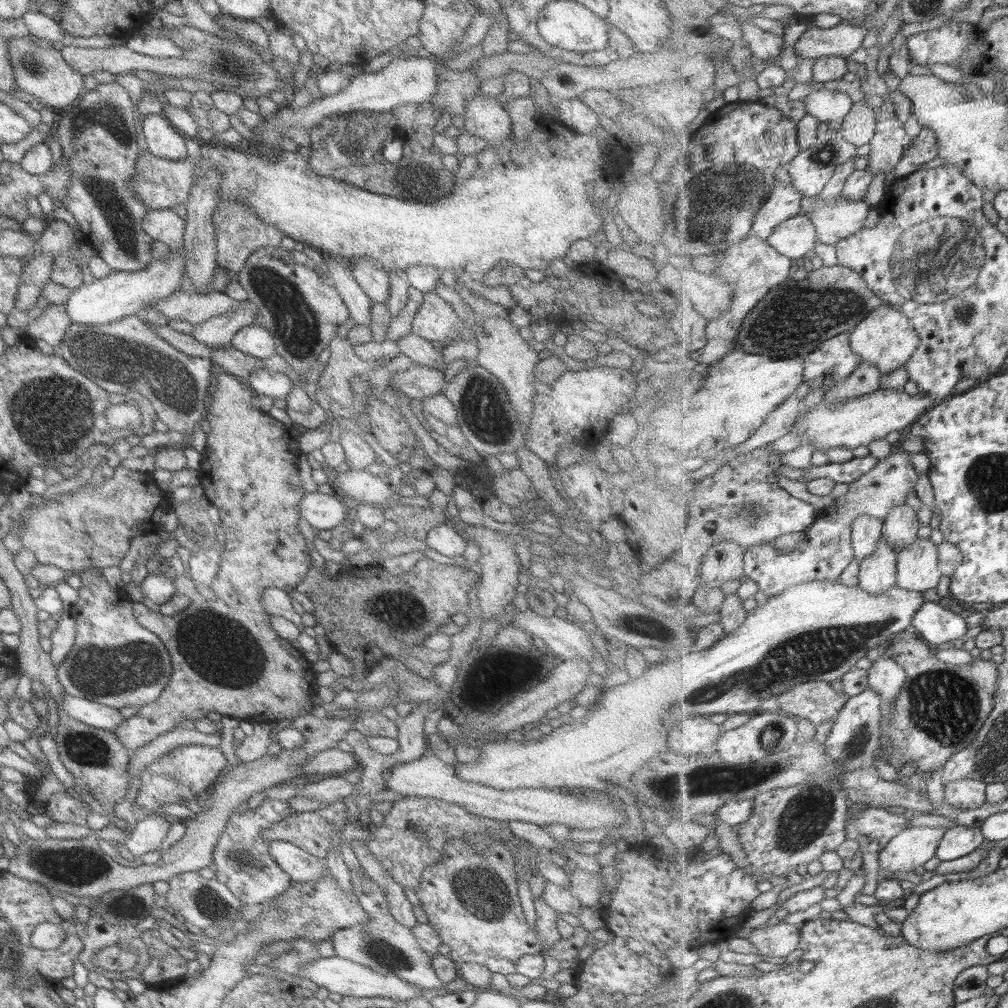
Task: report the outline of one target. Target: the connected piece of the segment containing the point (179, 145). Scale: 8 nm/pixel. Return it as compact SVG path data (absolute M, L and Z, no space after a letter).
M161 115L142 116L141 132L149 154L163 160L178 161L187 158L184 137Z

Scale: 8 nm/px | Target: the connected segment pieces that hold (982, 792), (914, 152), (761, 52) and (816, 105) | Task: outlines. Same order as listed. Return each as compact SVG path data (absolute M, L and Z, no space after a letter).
M973 778L954 780L944 788L944 801L957 809L980 808L987 803L988 783Z
M922 128L918 136L907 146L906 153L893 170L895 177L909 176L925 162L938 156L938 138L933 129Z
M750 18L743 21L742 32L743 38L747 42L747 48L756 58L773 60L785 48L783 36L761 30L761 28L751 23Z
M823 88L811 92L803 102L808 114L819 118L820 122L836 125L842 123L853 108L849 94Z

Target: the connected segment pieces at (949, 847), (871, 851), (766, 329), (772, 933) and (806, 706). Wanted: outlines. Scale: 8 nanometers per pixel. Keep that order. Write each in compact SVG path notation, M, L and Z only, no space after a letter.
M957 826L947 829L936 857L941 861L958 860L963 856L975 853L981 844L985 842L981 829Z
M869 807L867 809L861 809L857 815L851 815L849 810L849 816L847 818L847 826L845 826L846 838L848 842L857 843L862 852L865 852L865 866L869 870L869 874L877 874L881 869L879 861L880 854L891 843L891 840L898 836L904 829L907 829L909 825L909 815L892 814L883 808Z
M839 264L822 266L820 269L809 272L802 280L789 278L773 287L743 320L737 344L743 344L739 347L751 355L763 354L775 359L785 359L801 356L801 352L803 352L801 357L806 358L821 348L827 340L836 338L839 334L844 334L847 331L853 333L867 316L884 303L884 300L879 298L879 295L868 285L866 278L863 278L859 271Z
M782 921L753 929L745 938L759 950L760 955L776 957L782 961L784 957L797 950L801 936L801 923L794 925Z
M827 681L802 682L778 696L779 712L783 715L808 719L815 727L836 720L849 697L835 690Z

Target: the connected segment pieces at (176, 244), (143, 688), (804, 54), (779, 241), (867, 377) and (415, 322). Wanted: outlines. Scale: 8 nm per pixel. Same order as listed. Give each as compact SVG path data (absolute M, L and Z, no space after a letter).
M149 210L140 225L150 239L163 242L170 252L182 248L184 221L176 215L175 210Z
M85 572L70 613L76 620L74 643L56 666L62 692L104 704L109 708L135 708L153 702L171 674L169 653L158 636L143 628L131 612L132 602L122 590L112 588L102 575Z
M839 22L834 27L807 28L795 43L796 54L802 58L821 58L823 56L842 56L847 58L861 48L867 28Z
M799 214L780 224L767 241L781 254L800 263L805 254L816 248L819 240L812 218Z
M863 361L851 376L825 392L824 400L827 404L839 405L853 398L871 395L881 389L882 376L883 372L875 365Z
M433 291L422 293L421 304L412 318L410 334L429 343L472 339L472 332L455 315L453 308Z

